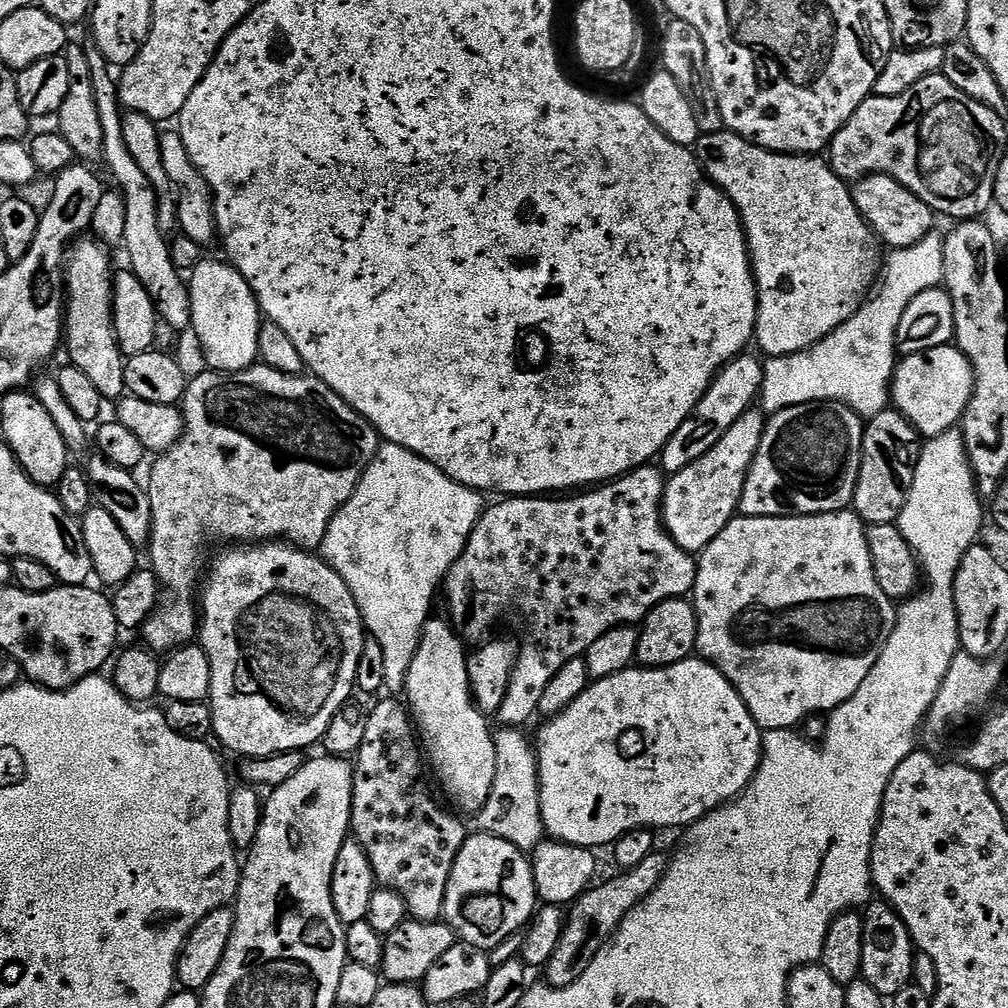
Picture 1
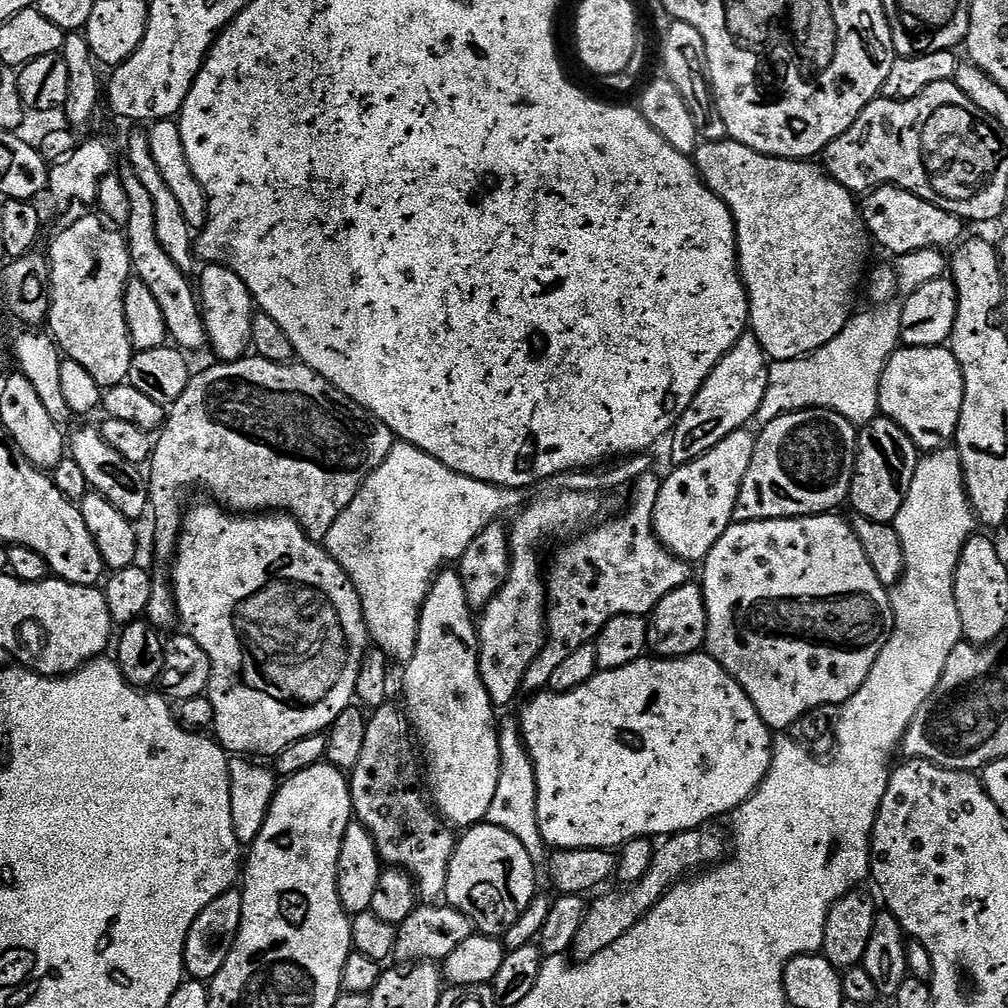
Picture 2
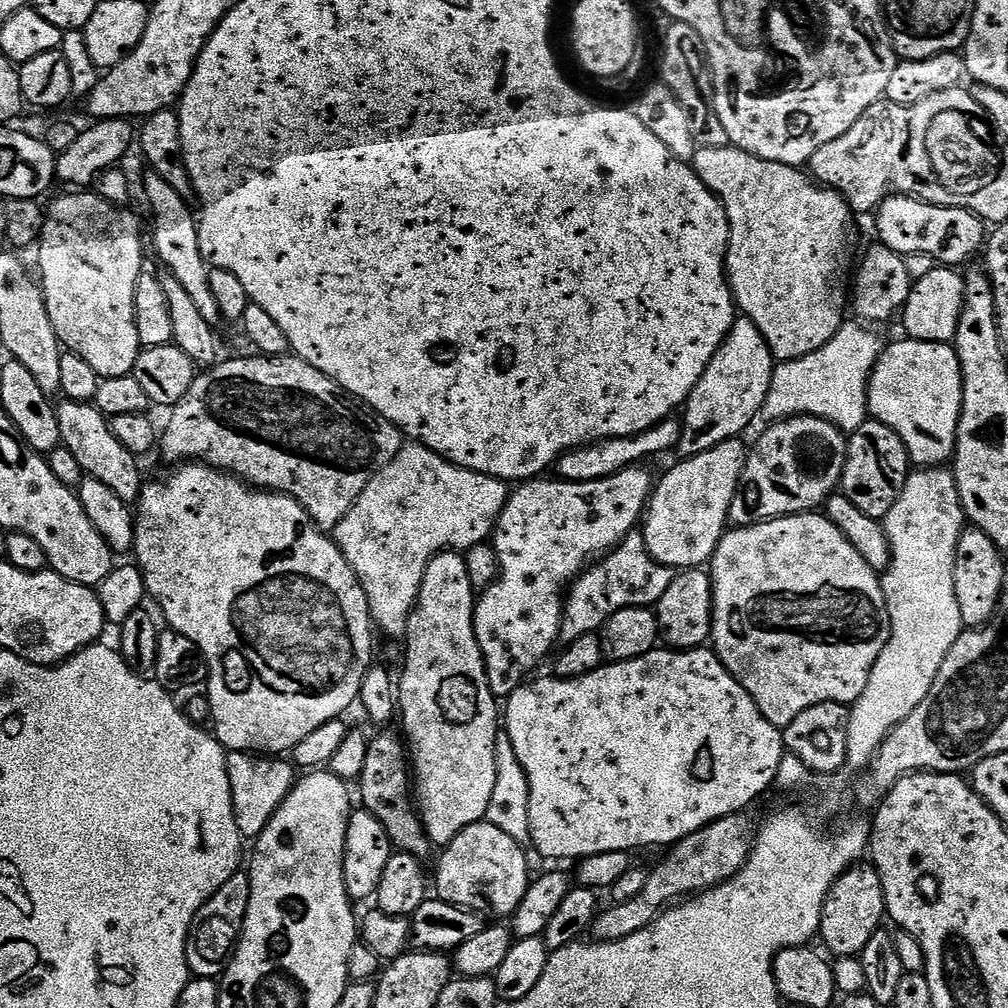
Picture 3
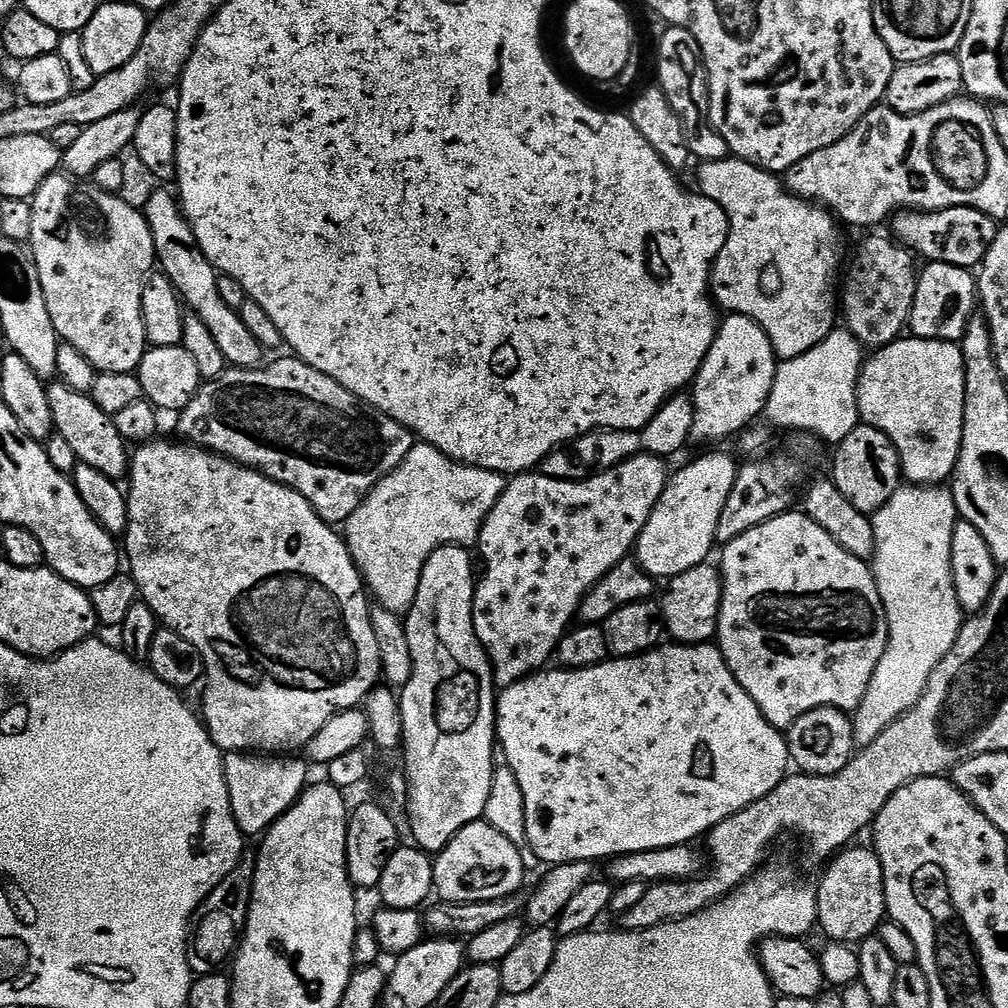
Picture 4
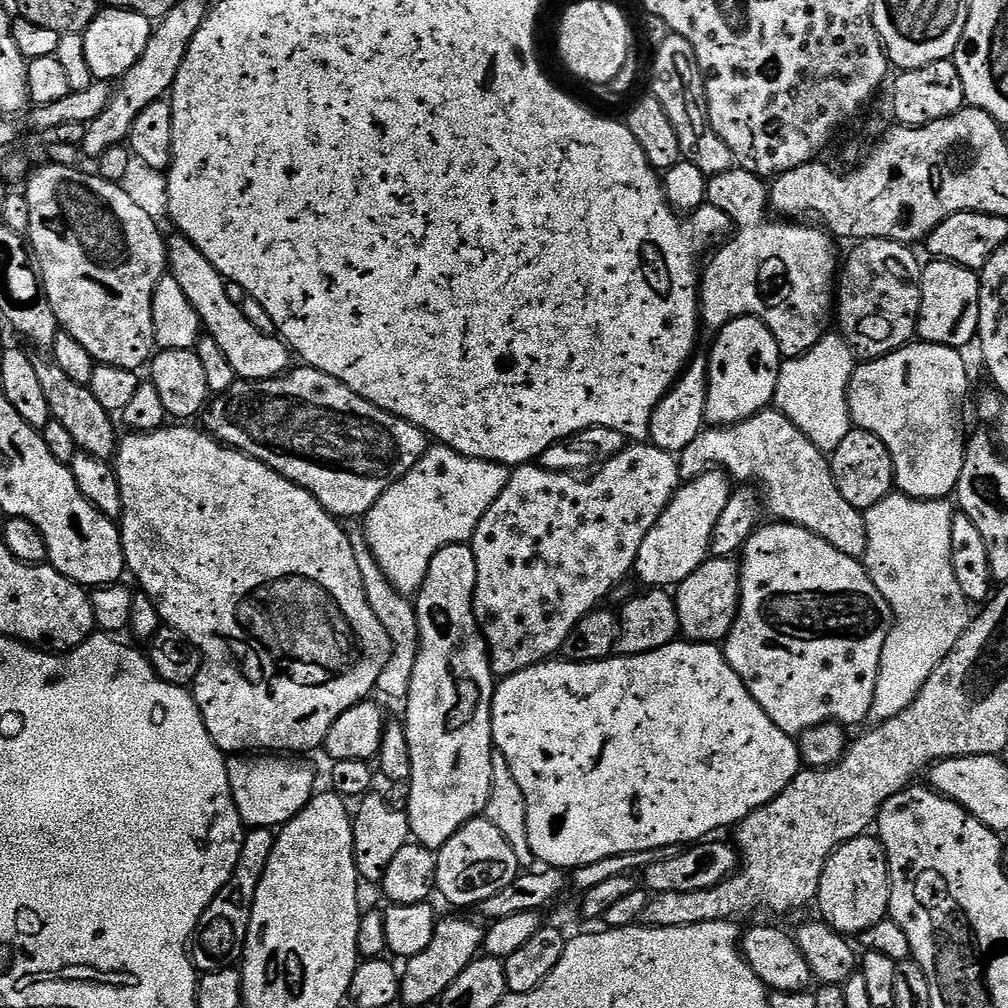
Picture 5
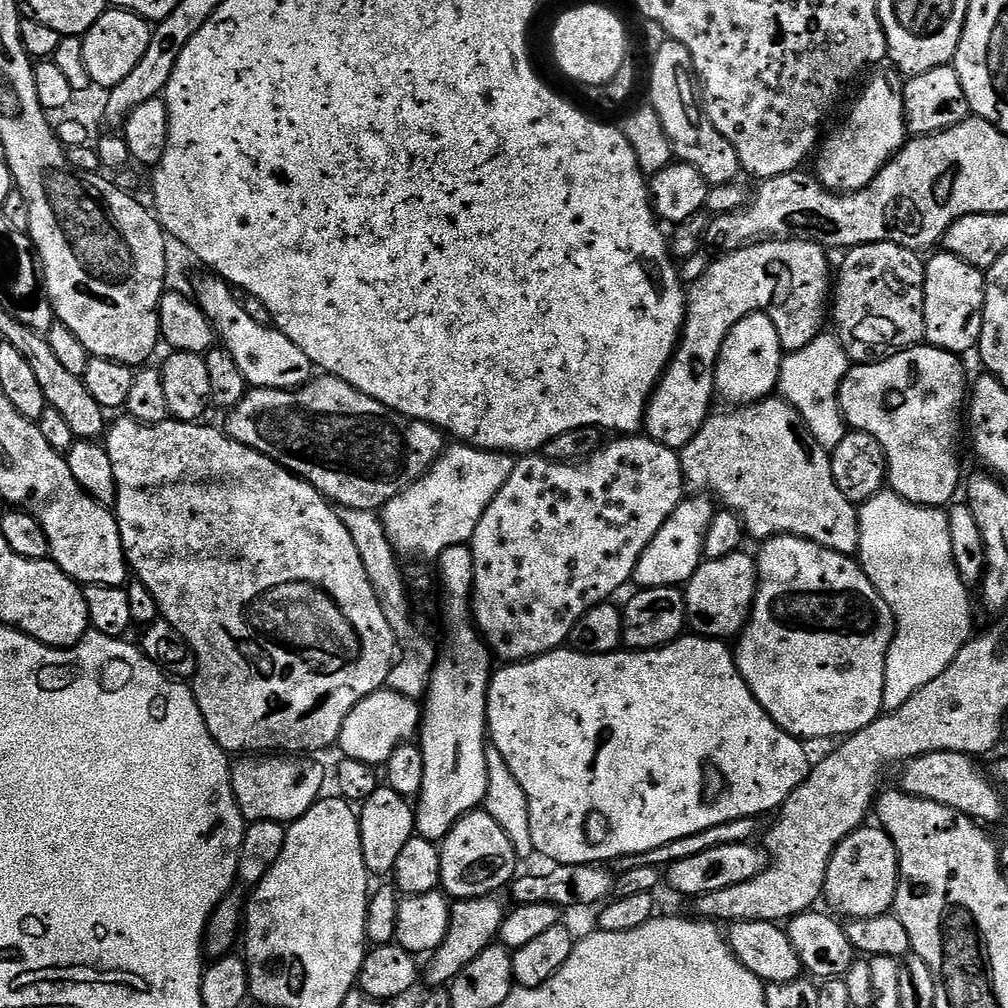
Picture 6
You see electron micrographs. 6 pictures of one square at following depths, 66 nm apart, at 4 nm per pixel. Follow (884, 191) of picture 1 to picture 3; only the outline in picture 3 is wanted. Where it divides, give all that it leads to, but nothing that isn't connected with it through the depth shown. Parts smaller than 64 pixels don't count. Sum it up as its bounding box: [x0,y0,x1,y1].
[874,196,986,266]

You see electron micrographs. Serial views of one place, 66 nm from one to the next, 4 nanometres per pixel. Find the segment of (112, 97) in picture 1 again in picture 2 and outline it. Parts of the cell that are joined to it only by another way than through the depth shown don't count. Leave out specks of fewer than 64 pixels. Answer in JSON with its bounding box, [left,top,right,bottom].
[119,170,209,353]

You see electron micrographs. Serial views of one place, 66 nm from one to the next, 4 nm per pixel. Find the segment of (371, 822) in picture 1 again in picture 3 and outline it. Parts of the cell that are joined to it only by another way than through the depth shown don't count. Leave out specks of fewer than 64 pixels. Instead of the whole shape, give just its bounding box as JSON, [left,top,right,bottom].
[358,730,434,858]

